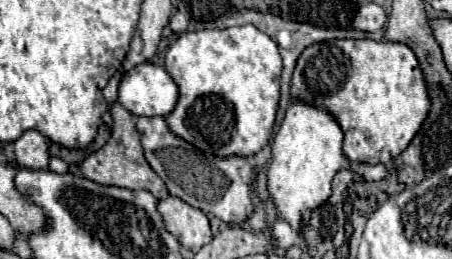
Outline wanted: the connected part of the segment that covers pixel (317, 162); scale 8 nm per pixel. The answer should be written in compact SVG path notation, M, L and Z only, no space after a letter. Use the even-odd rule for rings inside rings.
M293 99L285 111L285 119L273 139L273 159L267 173L269 193L277 205L277 215L299 231L301 213L315 209L329 199L331 179L343 167L345 155L341 151L343 131L337 119L303 99Z

